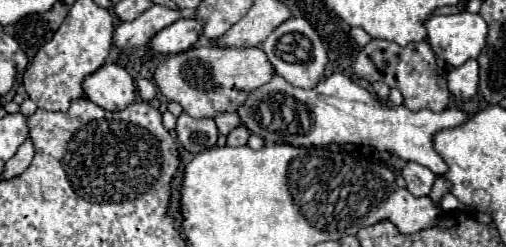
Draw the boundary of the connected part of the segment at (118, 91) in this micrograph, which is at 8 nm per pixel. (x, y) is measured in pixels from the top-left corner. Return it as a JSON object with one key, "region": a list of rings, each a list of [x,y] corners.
{"region":[[[103,64],[83,78],[83,92],[85,98],[105,110],[121,110],[135,100],[135,82],[125,68]]]}

